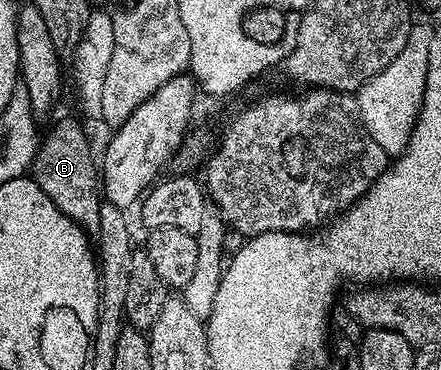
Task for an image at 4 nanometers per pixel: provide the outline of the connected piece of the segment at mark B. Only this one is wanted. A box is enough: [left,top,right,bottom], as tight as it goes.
[32,119,104,233]

